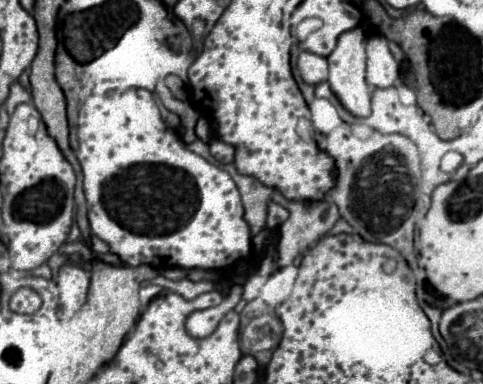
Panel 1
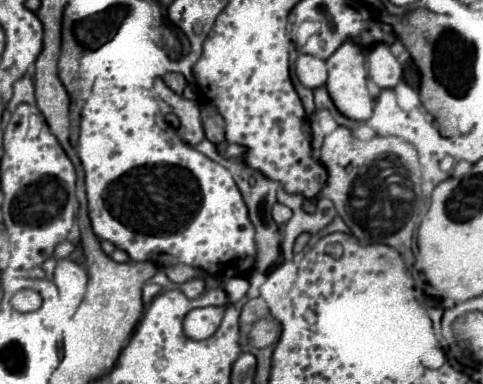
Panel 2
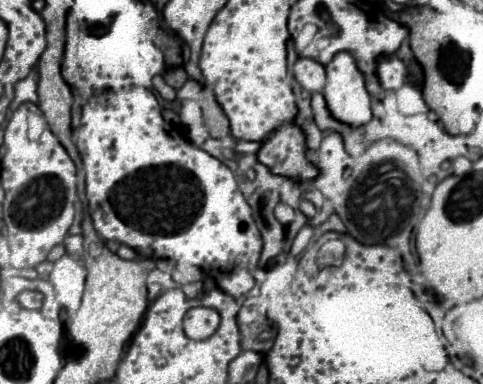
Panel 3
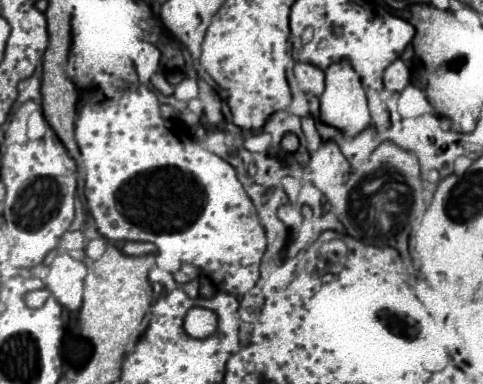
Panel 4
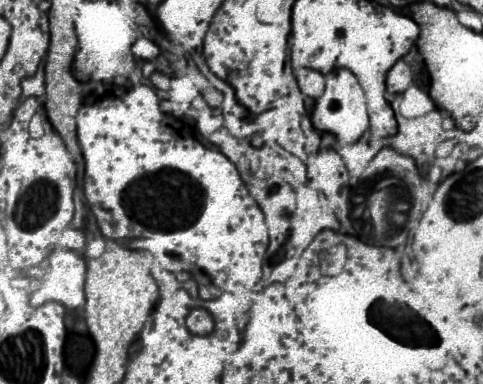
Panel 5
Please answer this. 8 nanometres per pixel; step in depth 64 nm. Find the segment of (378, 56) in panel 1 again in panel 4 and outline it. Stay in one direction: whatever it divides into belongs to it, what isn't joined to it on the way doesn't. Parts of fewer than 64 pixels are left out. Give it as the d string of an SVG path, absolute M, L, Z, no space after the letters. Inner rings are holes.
M402 60L392 62L384 72L384 88L390 92L400 92L410 84L410 70Z

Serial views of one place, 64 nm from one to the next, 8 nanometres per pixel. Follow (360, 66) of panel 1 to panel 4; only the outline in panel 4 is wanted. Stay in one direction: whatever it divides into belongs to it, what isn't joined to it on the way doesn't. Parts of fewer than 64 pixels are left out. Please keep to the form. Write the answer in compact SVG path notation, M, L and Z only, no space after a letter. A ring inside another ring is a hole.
M348 62L332 64L326 70L326 90L320 96L320 122L338 128L344 136L356 136L370 126L370 114L366 104L366 92L360 84L358 74Z

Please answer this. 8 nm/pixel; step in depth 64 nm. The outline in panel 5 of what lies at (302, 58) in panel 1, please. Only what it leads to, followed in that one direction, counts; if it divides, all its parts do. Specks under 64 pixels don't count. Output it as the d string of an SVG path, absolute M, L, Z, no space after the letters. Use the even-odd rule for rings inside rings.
M302 68L296 72L296 82L298 82L298 88L304 96L310 96L310 98L320 98L322 92L324 92L324 76L316 70L308 70L308 68Z

